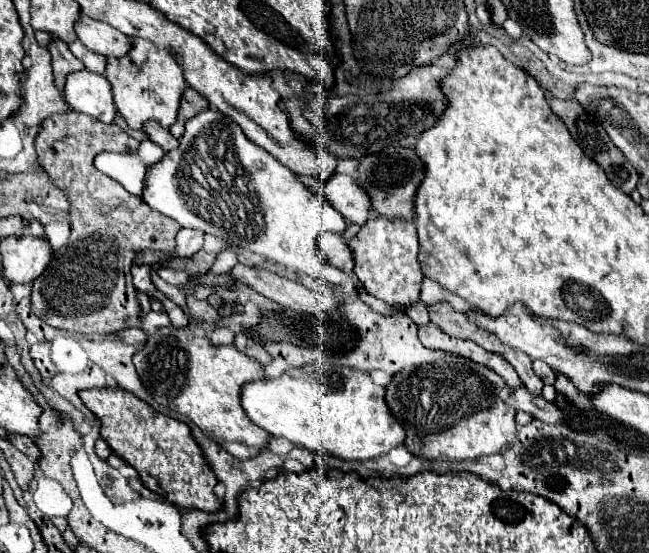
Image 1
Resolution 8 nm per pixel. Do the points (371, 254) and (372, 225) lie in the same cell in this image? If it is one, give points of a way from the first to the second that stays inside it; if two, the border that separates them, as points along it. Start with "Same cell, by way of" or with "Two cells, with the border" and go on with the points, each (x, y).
Same cell, by way of (370, 240)

